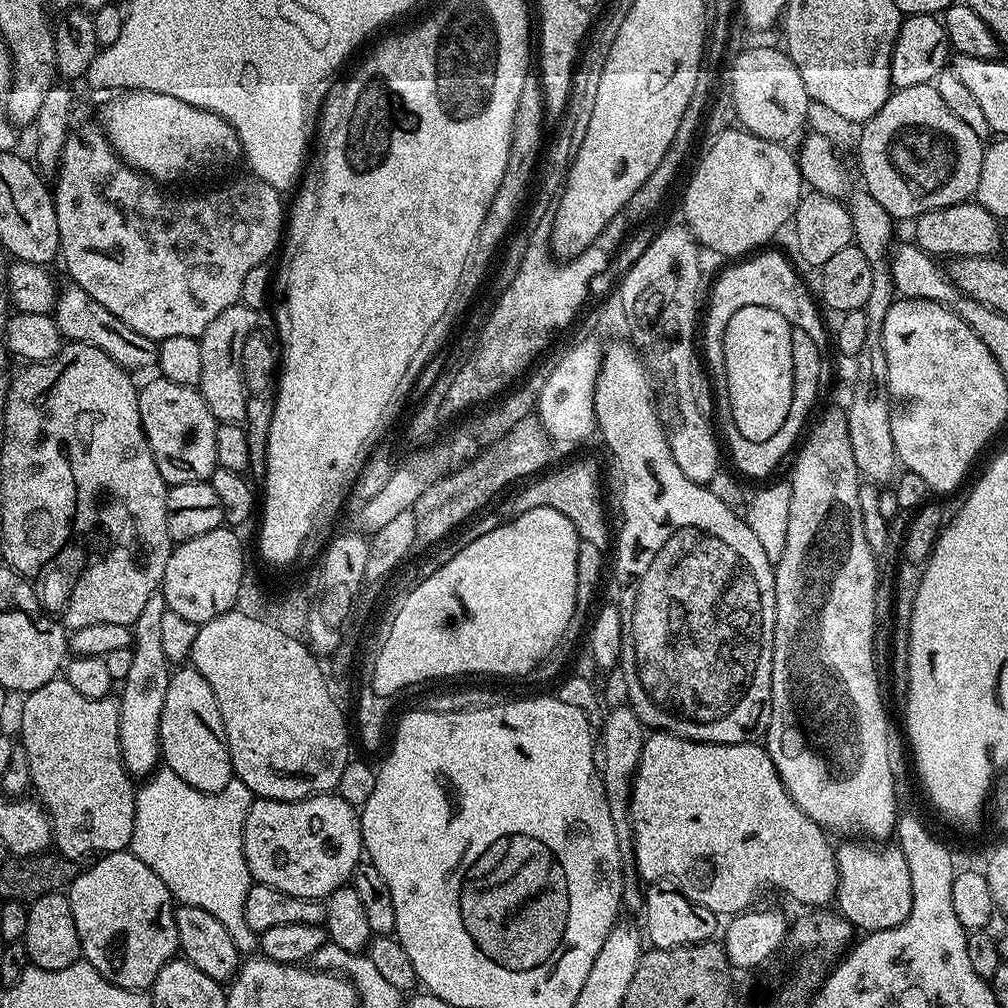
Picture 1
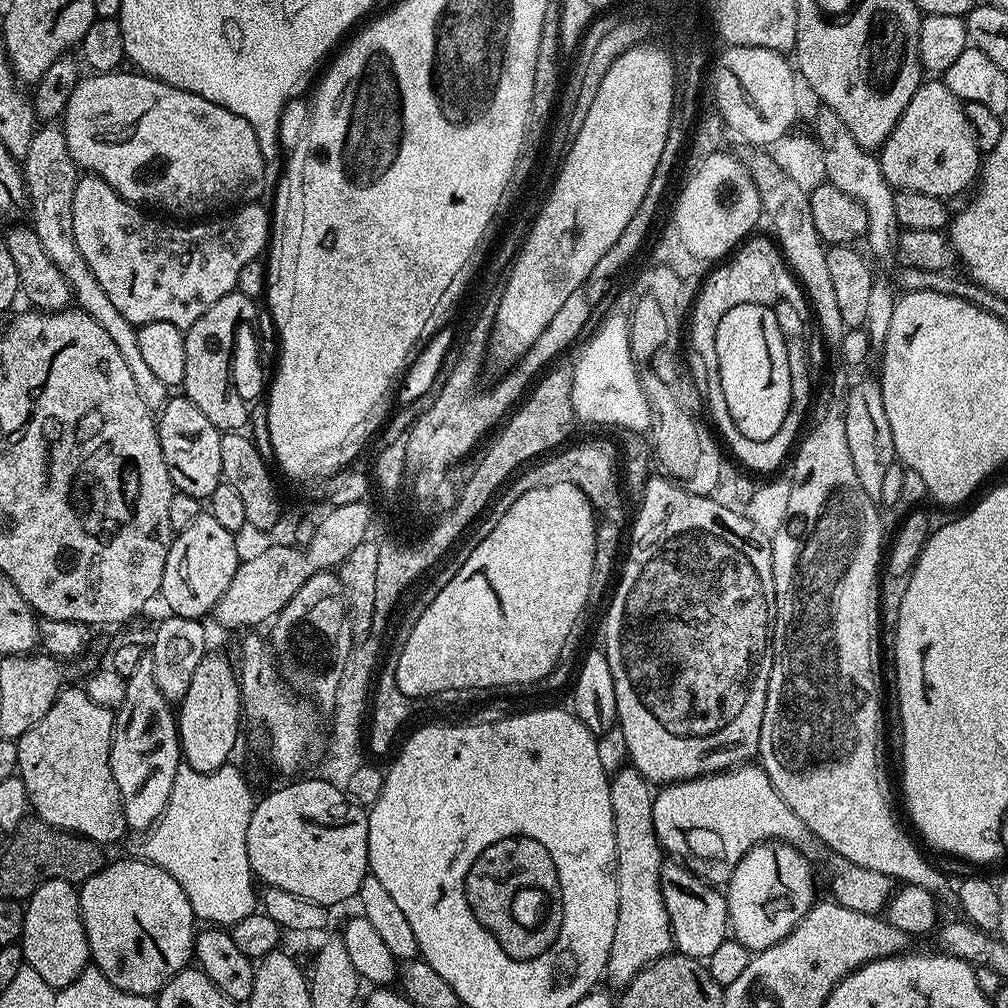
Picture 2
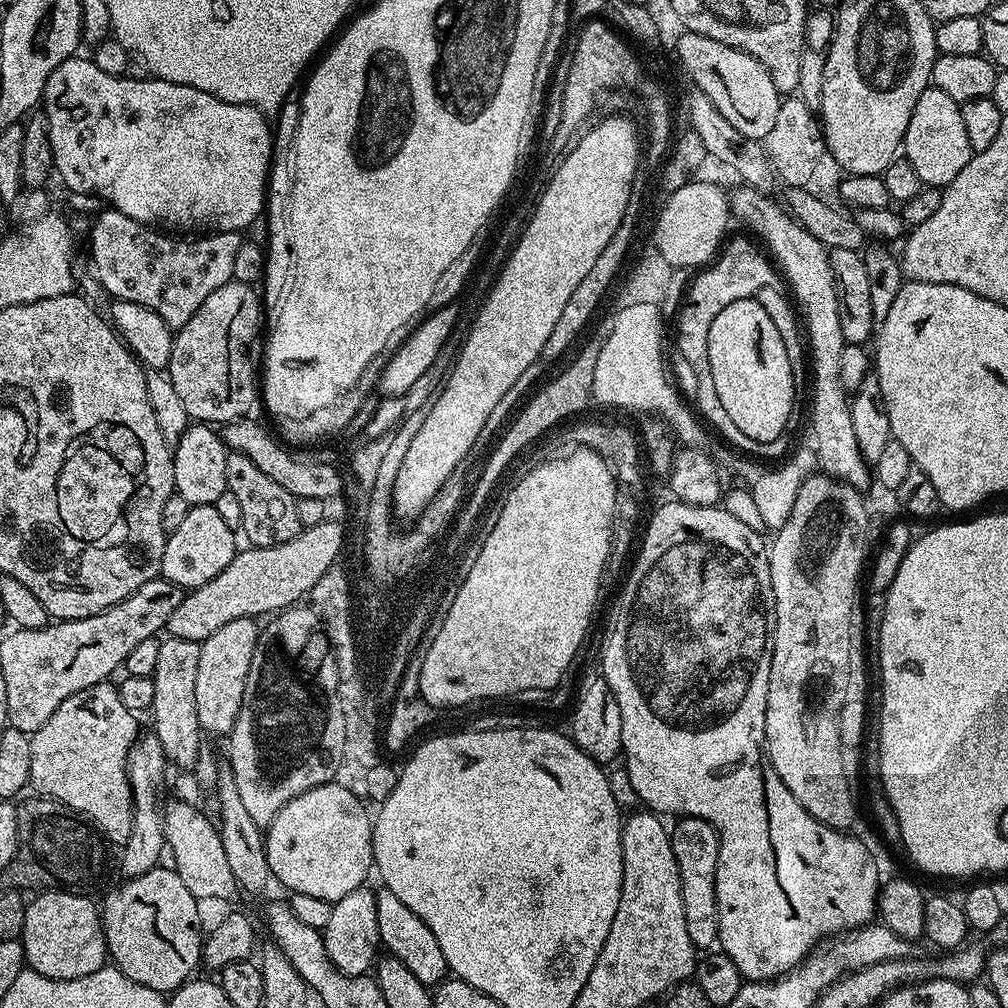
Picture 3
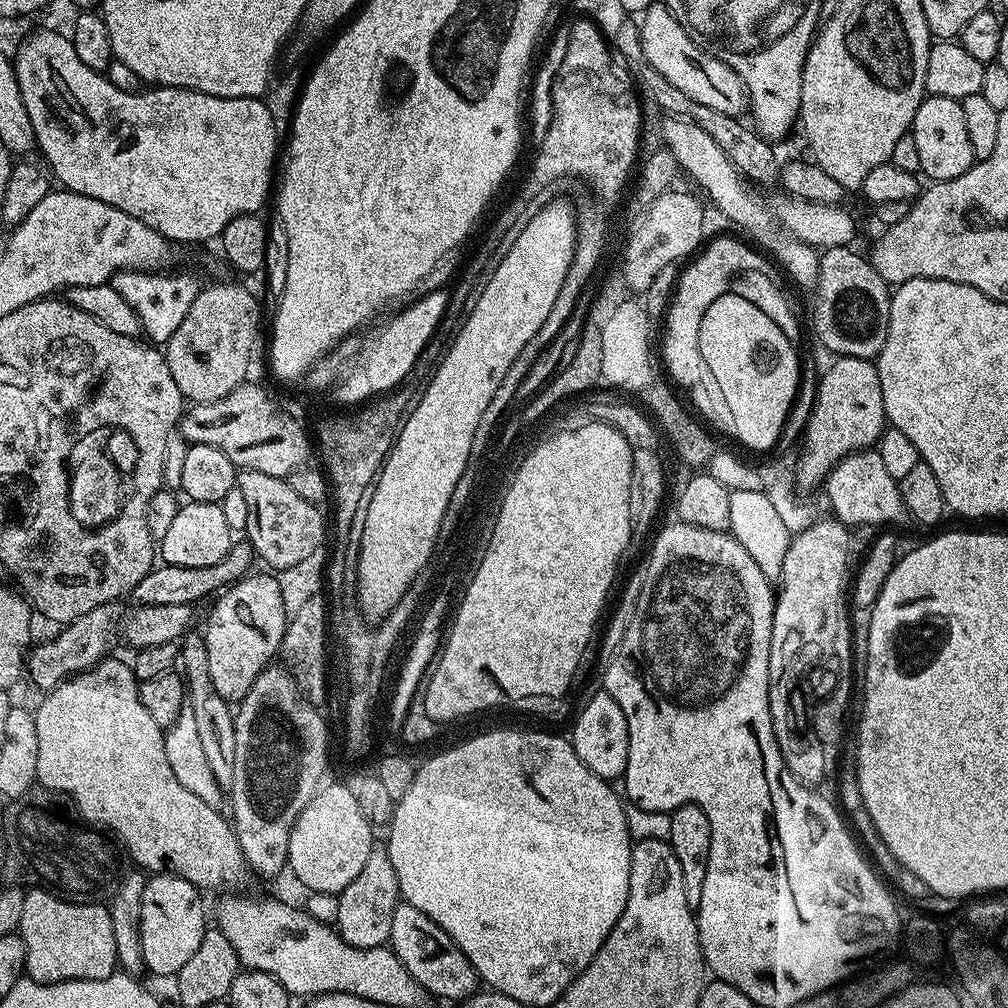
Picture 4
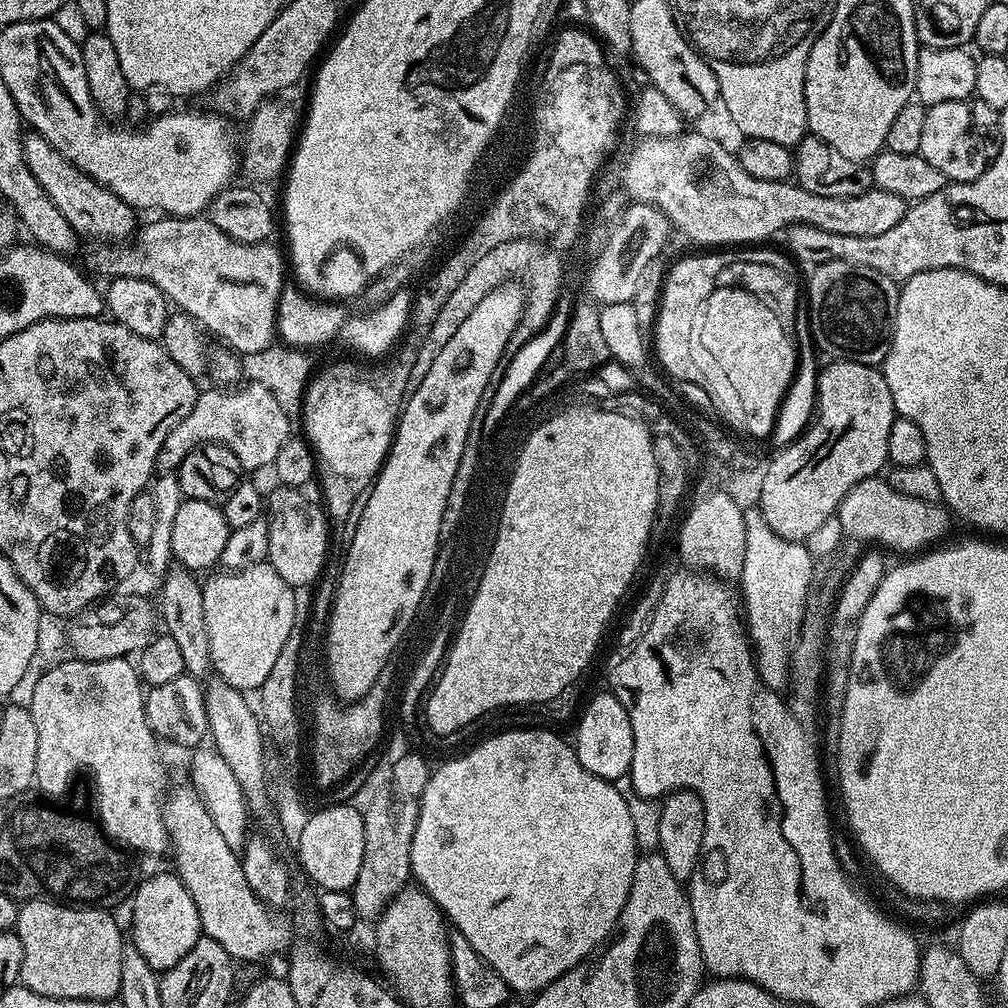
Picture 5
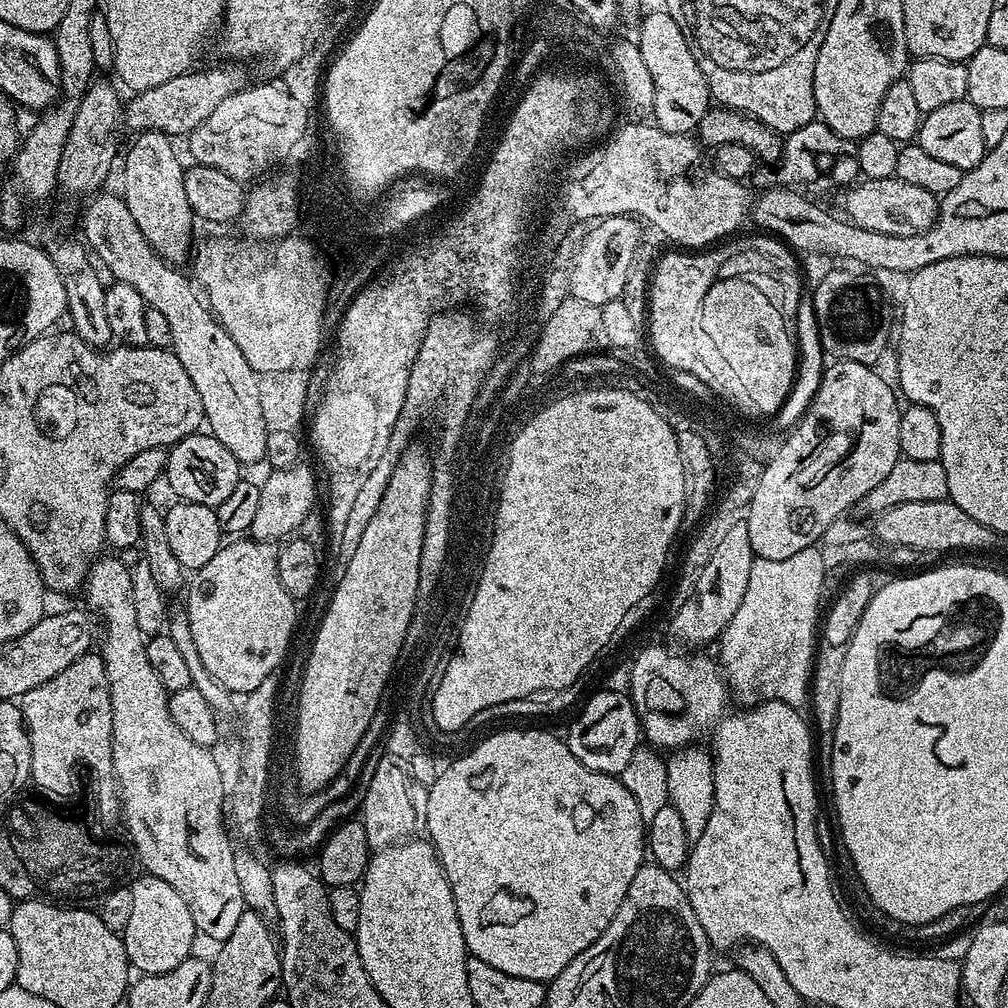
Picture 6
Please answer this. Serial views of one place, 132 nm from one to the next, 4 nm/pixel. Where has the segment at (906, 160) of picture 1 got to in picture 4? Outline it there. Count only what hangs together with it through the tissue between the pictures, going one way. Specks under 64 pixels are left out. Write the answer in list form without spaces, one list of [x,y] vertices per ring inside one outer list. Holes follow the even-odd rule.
[[[925,95],[914,114],[910,134],[918,149],[920,172],[928,175],[929,181],[953,180],[966,170],[970,170],[976,155],[970,146],[970,134],[966,134],[966,122],[962,115],[962,106],[954,98]]]

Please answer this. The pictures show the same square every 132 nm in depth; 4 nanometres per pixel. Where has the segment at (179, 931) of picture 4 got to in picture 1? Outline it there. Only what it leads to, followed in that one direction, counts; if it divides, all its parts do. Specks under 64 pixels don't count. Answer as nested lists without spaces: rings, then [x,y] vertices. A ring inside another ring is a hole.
[[[109,852],[101,855],[97,864],[92,864],[88,869],[81,871],[71,884],[67,885],[66,895],[70,902],[70,914],[74,914],[74,926],[78,926],[78,938],[80,939],[80,950],[83,959],[93,964],[104,977],[123,988],[135,988],[137,990],[151,989],[152,983],[158,978],[162,966],[166,966],[177,955],[180,943],[178,942],[178,926],[176,925],[176,908],[171,891],[167,888],[166,882],[162,880],[145,862],[140,861],[133,852]]]

